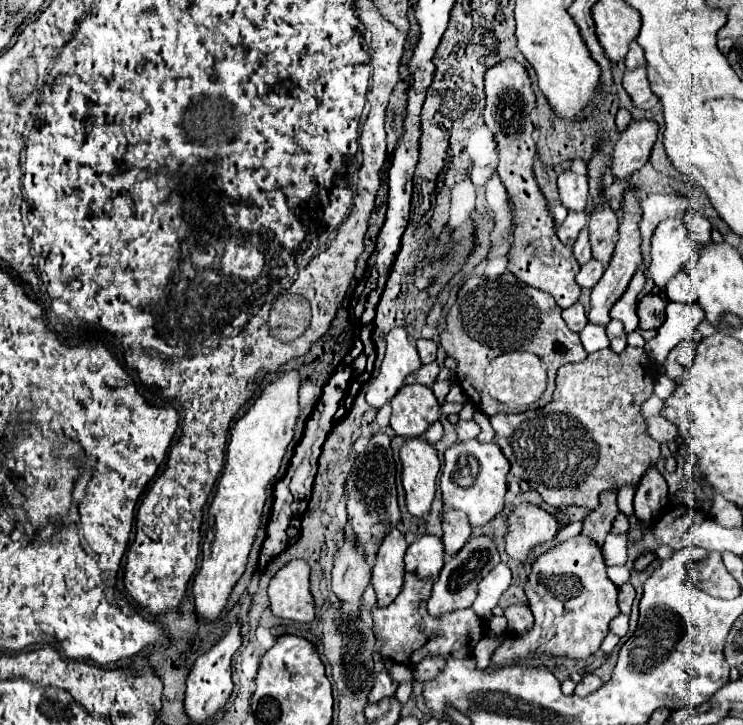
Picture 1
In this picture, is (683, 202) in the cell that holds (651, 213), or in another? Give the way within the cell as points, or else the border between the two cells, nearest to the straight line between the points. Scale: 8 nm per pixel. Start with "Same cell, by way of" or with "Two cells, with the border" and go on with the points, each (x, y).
Same cell, by way of (665, 206)

